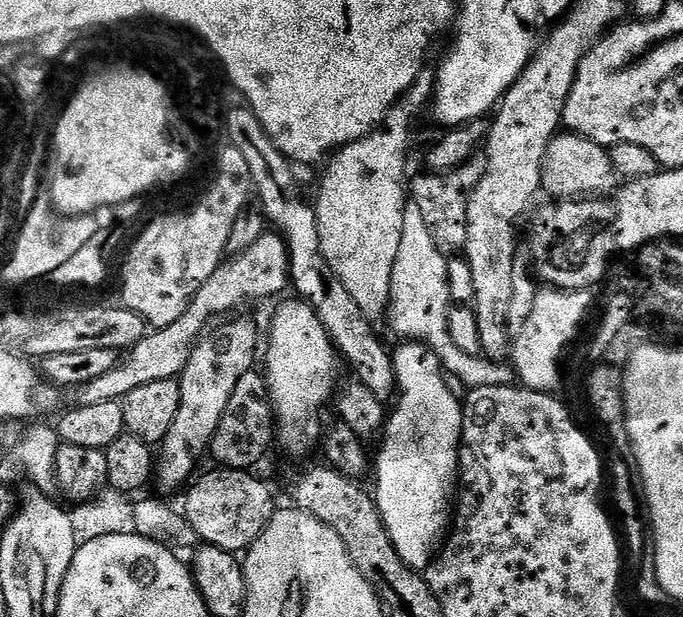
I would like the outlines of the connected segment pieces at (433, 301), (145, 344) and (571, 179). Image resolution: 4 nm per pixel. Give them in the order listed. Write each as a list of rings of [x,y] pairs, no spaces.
[[[409,203],[408,207],[404,210],[404,222],[402,224],[402,242],[398,245],[398,258],[394,258],[394,274],[392,275],[392,281],[390,282],[390,298],[388,299],[388,310],[386,313],[386,320],[392,323],[392,328],[398,335],[404,336],[405,341],[419,342],[432,349],[436,353],[436,357],[440,360],[441,365],[449,377],[457,376],[462,383],[465,384],[465,389],[471,390],[473,388],[485,388],[486,386],[498,386],[499,384],[512,384],[514,380],[514,372],[507,363],[493,362],[487,358],[477,358],[475,356],[468,356],[462,350],[458,350],[458,346],[454,346],[454,342],[450,338],[448,333],[448,309],[453,307],[452,299],[450,298],[450,286],[448,285],[448,260],[445,253],[442,251],[439,244],[436,243],[435,238],[430,234],[430,230],[426,226],[426,218],[422,218],[422,210],[419,203]]]
[[[272,230],[265,231],[264,236],[258,238],[254,246],[250,246],[250,250],[235,253],[227,262],[220,264],[218,270],[206,278],[206,282],[202,282],[190,306],[186,306],[186,314],[182,314],[178,322],[170,322],[170,326],[149,331],[133,348],[127,349],[117,364],[106,370],[106,374],[99,375],[89,384],[80,385],[75,393],[75,403],[79,406],[95,406],[98,402],[123,401],[124,396],[130,394],[130,390],[138,390],[138,386],[176,380],[184,371],[192,348],[209,331],[213,321],[235,313],[232,312],[235,308],[240,308],[251,300],[268,300],[271,296],[278,295],[284,287],[287,289],[289,284],[288,248],[284,244],[284,237]]]
[[[558,134],[546,150],[540,186],[545,197],[556,196],[552,198],[560,200],[604,198],[617,191],[618,177],[609,149],[605,145],[584,140],[575,134]]]

